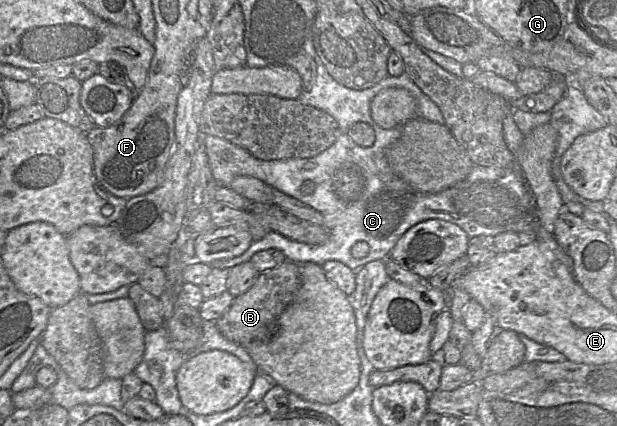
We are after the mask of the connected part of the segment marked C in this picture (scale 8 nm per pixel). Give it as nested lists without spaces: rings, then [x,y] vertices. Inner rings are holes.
[[[353,145],[351,161],[341,158],[327,160],[325,165],[305,168],[310,171],[309,181],[313,182],[314,189],[311,194],[304,195],[301,192],[301,186],[305,181],[296,181],[294,183],[293,195],[298,201],[312,207],[323,215],[323,227],[328,231],[329,239],[321,245],[311,245],[289,239],[286,236],[271,231],[263,238],[253,241],[249,248],[240,256],[232,259],[221,259],[211,262],[211,268],[230,269],[242,262],[250,261],[251,257],[263,250],[277,249],[283,252],[286,261],[292,261],[297,264],[312,262],[323,265],[326,261],[339,261],[353,271],[357,271],[365,264],[376,261],[386,260],[393,247],[400,237],[412,226],[422,221],[430,219],[441,219],[458,225],[470,238],[477,236],[492,236],[504,232],[533,233],[537,228],[536,206],[534,195],[527,184],[518,163],[517,168],[484,167],[474,165],[469,175],[455,185],[435,194],[426,194],[411,188],[406,182],[400,179],[391,169],[385,148],[367,148]],[[357,166],[365,180],[364,189],[360,197],[355,201],[343,201],[338,198],[333,191],[333,177],[342,167]],[[358,242],[365,242],[369,246],[365,257],[357,259],[351,255],[352,247]]]

